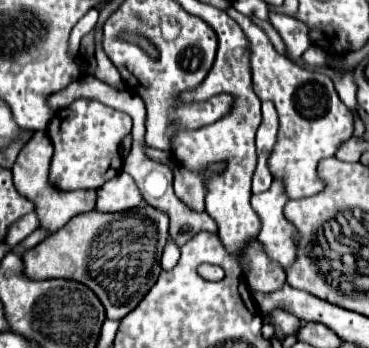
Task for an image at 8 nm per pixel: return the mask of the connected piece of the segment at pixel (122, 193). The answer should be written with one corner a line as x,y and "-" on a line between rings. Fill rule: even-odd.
119,173
115,179
99,187
99,211
103,213
127,211
139,205
143,205
143,195
127,173

